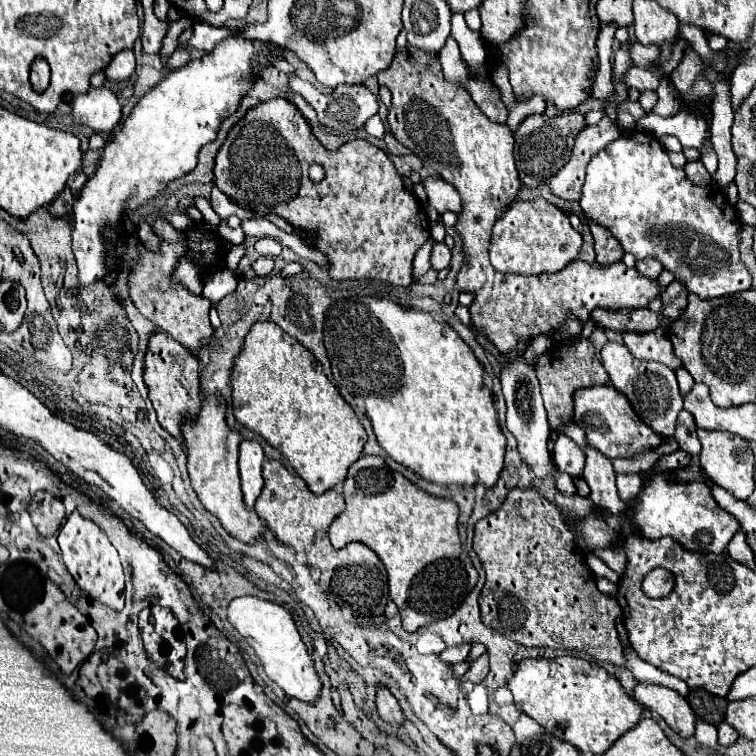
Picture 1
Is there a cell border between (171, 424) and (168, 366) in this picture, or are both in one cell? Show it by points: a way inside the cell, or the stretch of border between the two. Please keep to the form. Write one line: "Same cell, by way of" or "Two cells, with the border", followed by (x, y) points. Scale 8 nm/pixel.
Same cell, by way of (174, 422), (163, 384)

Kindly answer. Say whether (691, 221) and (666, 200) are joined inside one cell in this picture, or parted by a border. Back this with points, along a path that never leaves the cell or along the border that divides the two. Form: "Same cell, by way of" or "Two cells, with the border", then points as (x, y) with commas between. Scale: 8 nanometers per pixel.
Same cell, by way of (674, 219)

